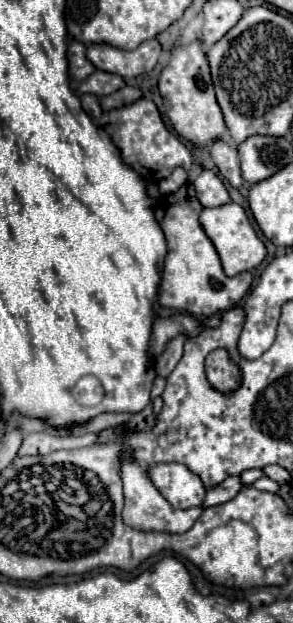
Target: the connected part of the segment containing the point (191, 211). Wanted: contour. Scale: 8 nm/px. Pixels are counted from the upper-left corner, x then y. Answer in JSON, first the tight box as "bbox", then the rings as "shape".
{"bbox":[155,183,251,317],"shape":[[[193,183],[183,185],[173,195],[161,197],[161,201],[155,205],[155,217],[159,219],[159,225],[167,239],[167,255],[161,273],[157,301],[159,305],[169,309],[189,311],[197,317],[209,317],[217,311],[225,311],[227,307],[237,305],[245,297],[245,293],[251,287],[251,273],[241,273],[235,277],[227,277],[223,273],[217,251],[199,223],[201,209],[203,207],[195,197]]]}

